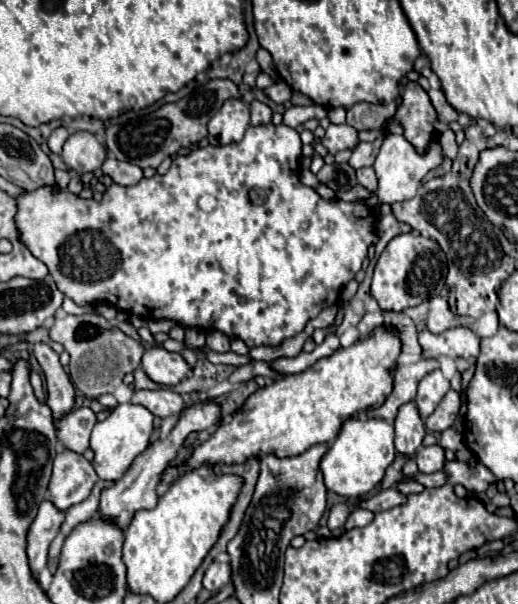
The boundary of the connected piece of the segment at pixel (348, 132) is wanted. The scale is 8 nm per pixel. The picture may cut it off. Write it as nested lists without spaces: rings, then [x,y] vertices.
[[[330,124],[326,128],[324,138],[318,140],[330,154],[336,154],[346,148],[354,148],[358,144],[358,132],[348,124]]]

